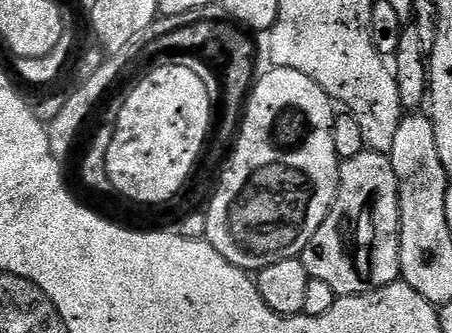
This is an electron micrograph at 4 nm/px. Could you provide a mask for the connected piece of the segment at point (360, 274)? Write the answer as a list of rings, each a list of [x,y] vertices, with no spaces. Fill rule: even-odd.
[[[366,149],[360,156],[352,156],[341,163],[338,172],[338,195],[334,197],[334,206],[328,212],[324,224],[308,240],[300,255],[304,268],[312,278],[332,284],[339,296],[347,294],[367,294],[399,281],[402,265],[400,264],[400,192],[396,172],[389,157],[377,150]]]

